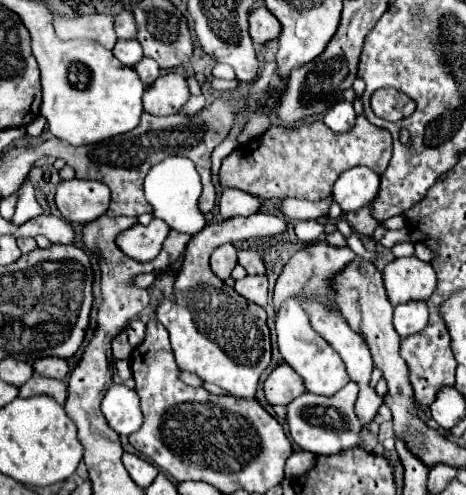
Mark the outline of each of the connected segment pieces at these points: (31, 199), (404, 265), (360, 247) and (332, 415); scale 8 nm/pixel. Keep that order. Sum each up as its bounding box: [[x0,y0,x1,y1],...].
[[10,181,44,223],[382,257,436,305],[346,233,374,261],[286,383,360,455]]

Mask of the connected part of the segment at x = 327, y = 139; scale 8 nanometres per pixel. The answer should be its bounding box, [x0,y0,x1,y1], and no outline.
[220,115,390,201]

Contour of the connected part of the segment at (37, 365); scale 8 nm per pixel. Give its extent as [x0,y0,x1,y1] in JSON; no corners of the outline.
[34,357,70,379]

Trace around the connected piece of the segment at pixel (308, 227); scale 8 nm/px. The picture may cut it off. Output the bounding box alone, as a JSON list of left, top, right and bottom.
[295,220,324,244]

